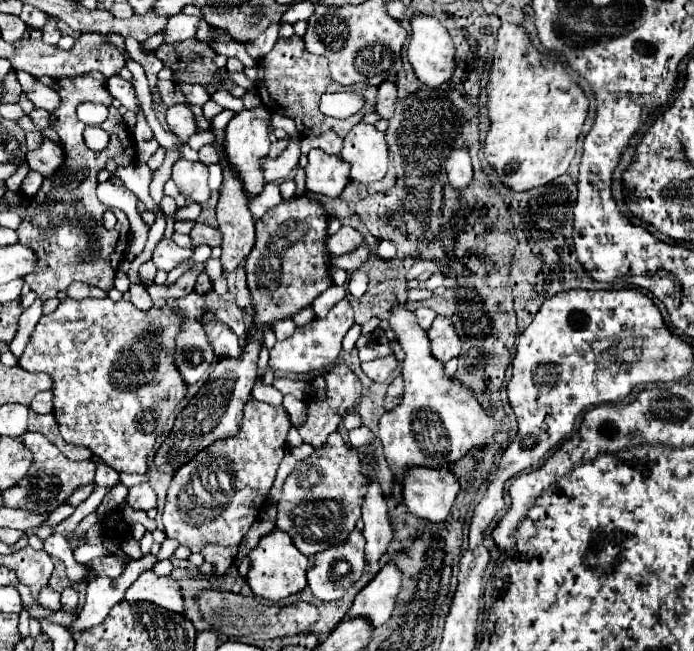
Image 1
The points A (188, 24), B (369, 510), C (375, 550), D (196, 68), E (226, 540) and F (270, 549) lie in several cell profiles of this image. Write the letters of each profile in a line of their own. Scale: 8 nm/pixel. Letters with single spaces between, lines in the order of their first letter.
A
B C
D
E
F

